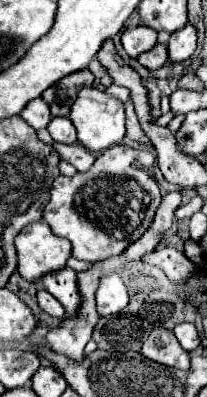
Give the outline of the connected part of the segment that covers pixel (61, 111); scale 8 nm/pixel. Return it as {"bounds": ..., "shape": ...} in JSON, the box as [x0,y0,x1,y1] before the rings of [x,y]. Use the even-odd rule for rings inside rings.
{"bounds":[43,69,93,115],"shape":[[[89,69],[75,71],[75,75],[67,75],[67,79],[61,79],[55,83],[55,87],[49,87],[43,91],[43,99],[51,107],[51,115],[69,115],[69,107],[75,101],[75,95],[81,87],[93,85],[93,73]]]}

